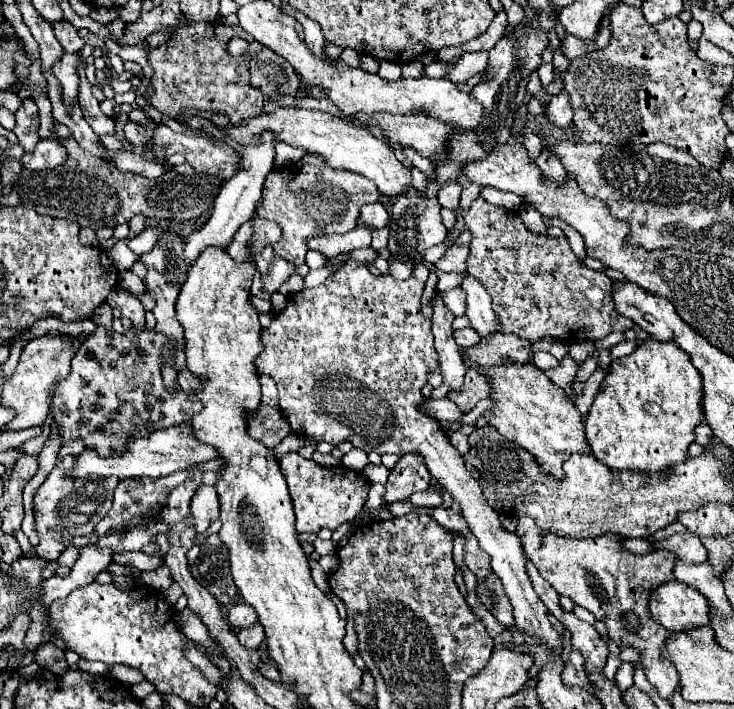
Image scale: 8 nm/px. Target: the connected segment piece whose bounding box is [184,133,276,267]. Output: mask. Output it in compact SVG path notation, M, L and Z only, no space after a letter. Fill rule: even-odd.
M264 133L260 137L260 143L258 145L248 145L248 147L237 147L237 143L234 143L230 137L224 137L224 142L230 147L238 149L242 153L242 165L244 169L240 173L236 173L232 179L228 179L216 201L214 201L214 209L212 209L212 217L208 219L208 223L200 229L200 231L194 231L186 237L186 245L184 245L184 257L186 257L186 267L190 267L194 263L194 259L200 257L200 253L208 247L222 247L226 249L232 241L234 241L234 235L236 231L240 229L240 225L244 225L246 221L252 219L254 211L256 211L256 203L260 201L262 197L262 185L264 185L264 179L266 175L272 171L274 167L274 137L272 133Z

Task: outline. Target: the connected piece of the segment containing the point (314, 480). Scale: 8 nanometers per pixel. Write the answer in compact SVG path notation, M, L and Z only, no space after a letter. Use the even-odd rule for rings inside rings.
M286 453L280 457L280 471L288 481L298 533L318 533L322 527L336 531L342 523L352 521L360 513L370 489L370 481L362 473L342 465L322 467L312 459L300 457L298 453Z

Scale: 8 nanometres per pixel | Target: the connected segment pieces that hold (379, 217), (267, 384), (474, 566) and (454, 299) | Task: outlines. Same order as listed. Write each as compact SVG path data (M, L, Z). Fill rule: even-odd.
M372 203L372 205L364 205L360 209L360 219L364 225L372 227L372 229L380 229L388 225L388 213L384 209L382 203Z
M260 375L260 385L262 385L262 403L270 407L278 407L276 383L268 375Z
M466 533L466 545L464 545L464 565L476 575L476 579L486 579L494 571L490 569L490 557L478 547L478 541L472 533Z
M454 287L450 291L444 293L444 305L454 313L454 315L462 315L464 313L464 305L466 305L466 293L462 293L460 287Z

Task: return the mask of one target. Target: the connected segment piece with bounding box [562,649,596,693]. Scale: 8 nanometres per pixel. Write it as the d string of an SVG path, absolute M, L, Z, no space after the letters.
M572 649L570 659L568 659L566 665L564 665L562 681L566 681L568 687L574 687L574 685L576 685L576 687L584 687L584 689L590 691L590 693L596 691L596 689L592 687L592 681L588 679L588 673L584 671L584 659L582 659L582 655L580 655L576 649Z

